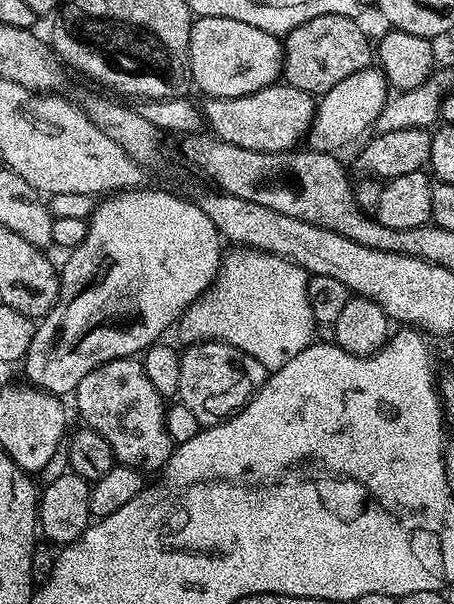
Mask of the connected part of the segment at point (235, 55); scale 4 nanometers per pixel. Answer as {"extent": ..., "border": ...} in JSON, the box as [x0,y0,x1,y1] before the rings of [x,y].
{"extent":[189,17,283,97],"border":[[[197,17],[191,27],[191,39],[189,40],[189,75],[194,86],[202,89],[205,97],[238,97],[239,95],[251,95],[263,87],[274,84],[283,73],[283,41],[282,38],[271,35],[267,31],[259,31],[259,27],[251,27],[247,23],[239,23],[239,19],[219,19],[218,17]]]}

